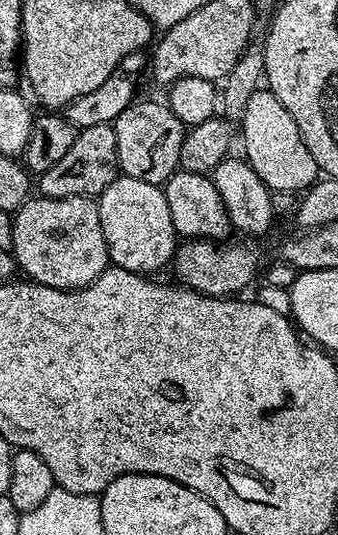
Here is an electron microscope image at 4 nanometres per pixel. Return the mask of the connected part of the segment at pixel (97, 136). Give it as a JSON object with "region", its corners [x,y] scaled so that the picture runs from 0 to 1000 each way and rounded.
{"region":[[[322,232],[237,239],[222,249],[216,275],[180,293],[180,303],[124,323],[109,336],[109,359],[145,370],[216,370],[219,366],[293,368],[355,327],[346,295],[346,250]]]}

